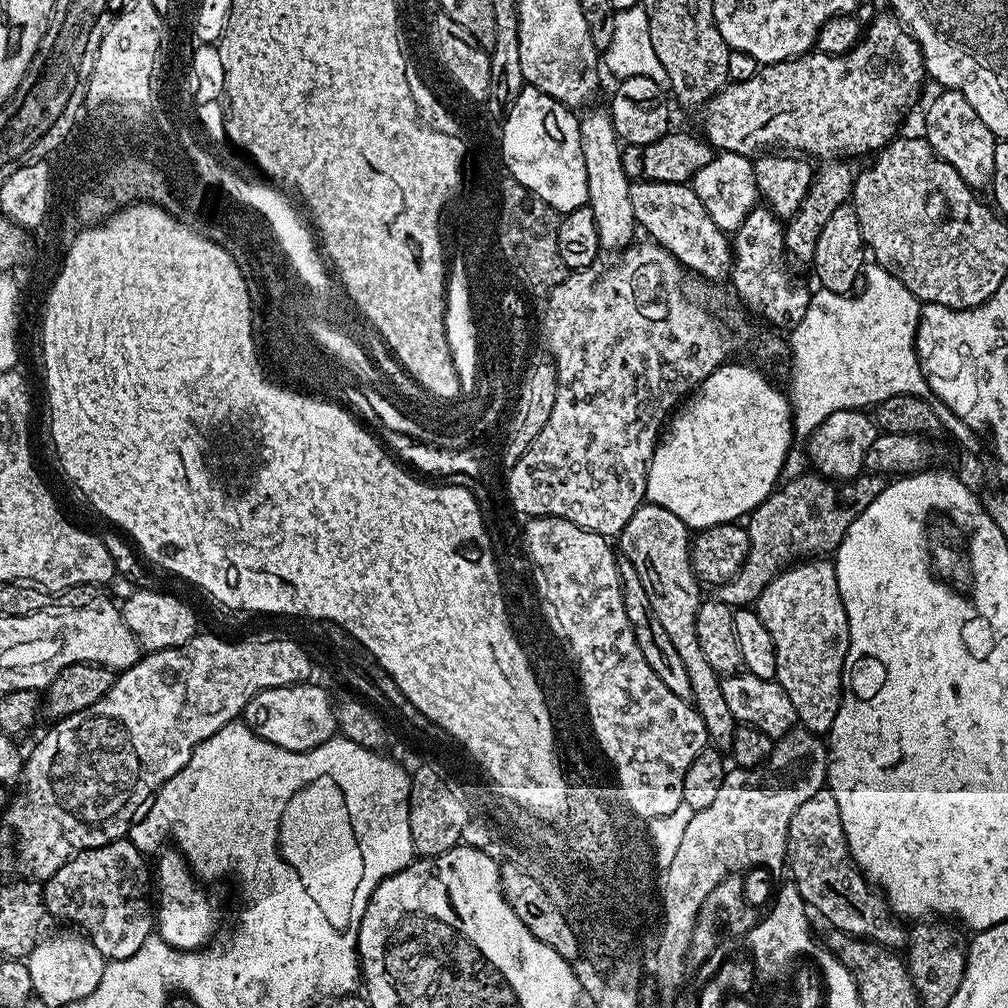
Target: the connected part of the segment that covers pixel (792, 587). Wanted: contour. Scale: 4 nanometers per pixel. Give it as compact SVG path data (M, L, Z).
M808 558L793 563L764 587L762 594L754 601L754 610L758 618L762 618L762 626L770 630L770 638L774 638L775 681L782 686L786 698L794 702L797 721L810 732L828 733L832 729L834 714L838 714L840 683L844 677L844 659L850 642L850 626L846 606L838 590L835 563L828 558Z

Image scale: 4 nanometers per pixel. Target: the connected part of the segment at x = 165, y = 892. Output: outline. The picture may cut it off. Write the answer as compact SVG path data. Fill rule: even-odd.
M175 850L163 852L159 853L160 861L154 864L154 888L158 893L154 920L158 925L158 935L171 948L186 951L203 949L217 935L216 908L212 905L211 898L204 893L204 888L200 885L203 883L190 871L183 856Z

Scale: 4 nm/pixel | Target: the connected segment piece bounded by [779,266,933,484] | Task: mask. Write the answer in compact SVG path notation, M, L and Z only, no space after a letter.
M879 266L865 267L862 287L855 294L823 290L812 292L812 300L802 322L798 322L798 326L790 332L790 403L794 444L787 450L780 471L780 484L807 473L810 464L808 440L812 432L830 418L830 414L847 408L864 410L892 395L933 399L920 369L920 359L916 356L916 327L921 307L921 301L913 292L906 290L894 274Z

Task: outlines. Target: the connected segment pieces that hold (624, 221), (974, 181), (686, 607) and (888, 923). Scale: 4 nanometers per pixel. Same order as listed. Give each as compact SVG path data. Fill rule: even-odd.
M585 111L579 117L580 141L582 142L582 158L586 162L586 178L588 179L588 203L594 214L594 226L598 226L598 238L601 249L616 248L623 250L633 243L632 231L638 225L634 218L634 210L630 206L630 177L624 169L624 156L620 153L621 141L612 125L612 117L607 111Z
M940 90L932 100L932 105L924 112L923 139L954 170L958 170L961 178L973 190L987 189L994 174L994 150L998 137L992 133L990 126L978 118L978 110L970 106L970 102L955 90Z
M645 502L638 510L634 510L630 522L626 522L626 526L620 531L618 543L623 559L630 561L634 570L638 570L638 578L642 578L646 594L650 594L650 606L654 614L658 614L662 627L666 629L666 635L682 657L686 674L690 674L691 703L706 726L709 741L716 746L731 745L738 721L734 714L730 714L730 706L726 706L726 698L722 695L720 685L720 673L714 670L714 666L710 666L710 662L706 662L706 654L702 654L702 646L698 642L696 615L702 603L702 584L692 569L688 525L682 522L682 518L670 514L670 510Z
M826 786L812 795L807 802L802 802L798 810L794 810L794 818L790 818L788 831L787 867L792 867L791 883L798 886L798 894L802 894L804 903L813 913L825 916L837 932L845 932L865 940L873 940L883 948L900 950L906 944L906 928L888 907L888 901L873 885L868 883L863 872L852 860L846 842L846 830L842 830L842 814L838 814L838 802L834 802L834 794Z

